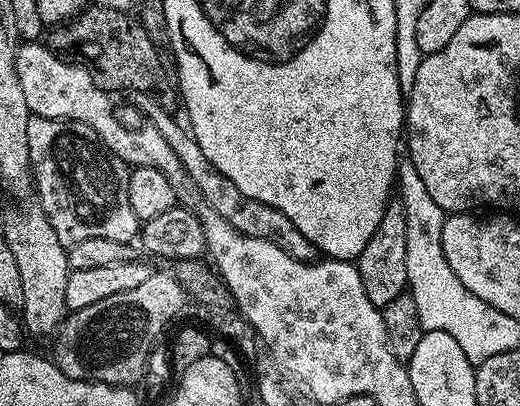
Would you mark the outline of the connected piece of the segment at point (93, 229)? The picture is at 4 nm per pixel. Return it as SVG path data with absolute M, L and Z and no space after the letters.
M29 118L29 158L33 184L39 187L37 203L45 210L57 238L65 246L85 238L113 238L134 241L141 221L129 206L131 168L104 146L89 126L76 120Z

